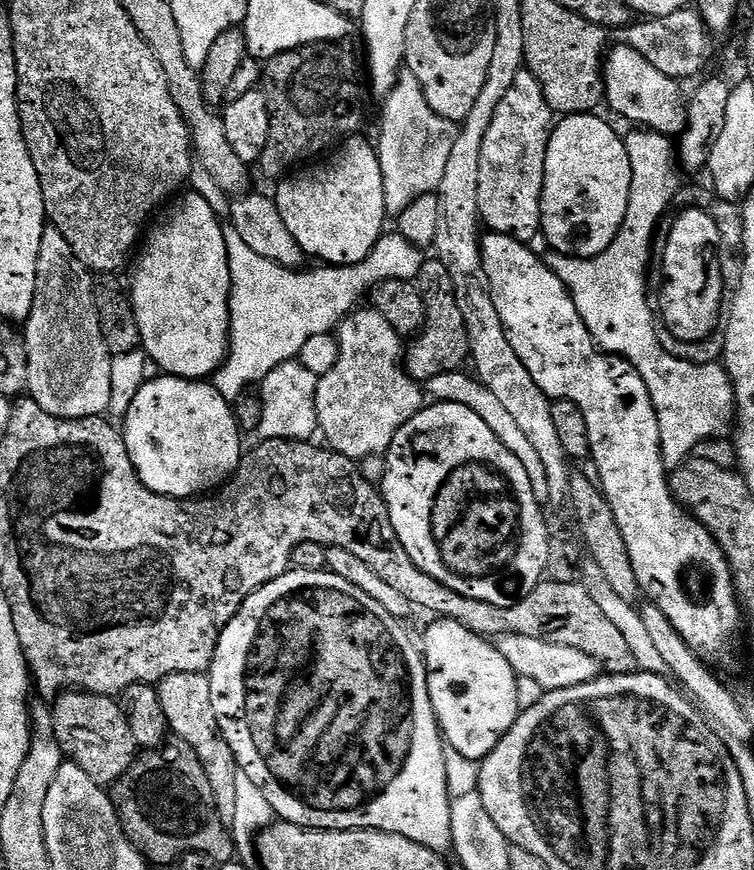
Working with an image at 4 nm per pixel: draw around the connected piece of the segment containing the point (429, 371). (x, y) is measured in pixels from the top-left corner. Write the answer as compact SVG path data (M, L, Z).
M439 258L425 259L418 277L420 297L424 303L424 326L419 333L420 344L407 345L408 365L406 371L413 380L426 382L443 372L458 372L465 367L468 355L468 336L464 333L462 310L458 310L458 302L454 294L452 276L442 266Z

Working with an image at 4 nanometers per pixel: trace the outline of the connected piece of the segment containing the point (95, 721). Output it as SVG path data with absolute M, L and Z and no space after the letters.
M65 690L56 697L51 705L51 710L56 736L66 749L71 763L78 765L82 770L86 770L86 774L90 774L90 778L94 783L101 786L115 784L117 780L121 780L128 773L132 763L138 759L134 734L130 734L130 726L126 722L124 711L113 697L99 696L93 692Z

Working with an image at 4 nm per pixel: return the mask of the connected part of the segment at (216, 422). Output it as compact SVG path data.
M157 375L157 380L144 380L130 402L128 413L122 417L122 443L128 452L136 477L159 496L186 500L219 489L236 471L242 459L241 425L233 405L223 400L211 383L184 380L181 376Z

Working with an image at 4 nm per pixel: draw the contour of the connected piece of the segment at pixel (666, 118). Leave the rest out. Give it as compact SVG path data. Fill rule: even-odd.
M627 43L613 47L602 64L604 81L603 99L620 116L625 116L632 126L658 132L669 138L679 137L688 122L686 96L680 93L681 85L671 80L662 70L658 70L638 50Z

